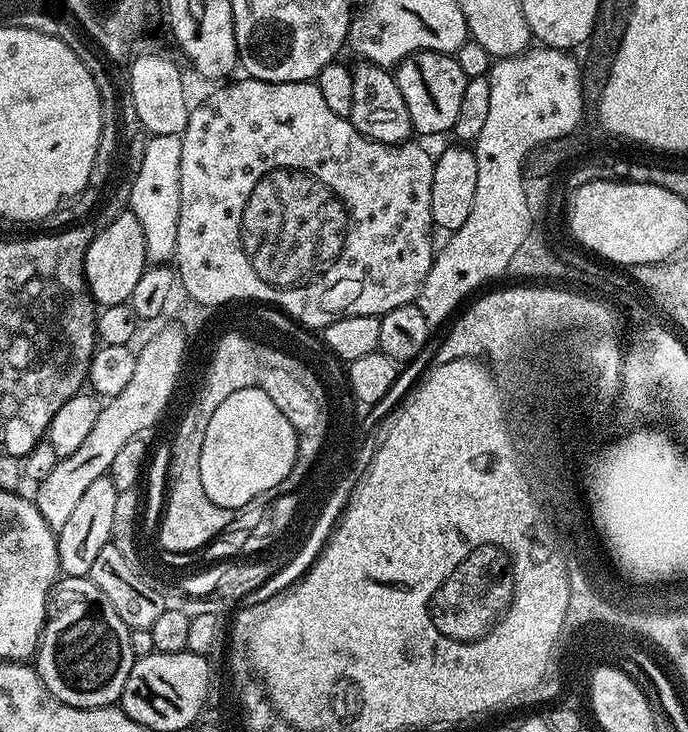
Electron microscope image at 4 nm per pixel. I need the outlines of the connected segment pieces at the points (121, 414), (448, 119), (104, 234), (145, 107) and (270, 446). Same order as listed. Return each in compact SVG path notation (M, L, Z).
M170 326L152 337L144 349L136 352L134 376L120 394L109 399L101 407L100 417L90 438L78 451L69 456L62 456L50 470L46 479L39 481L40 488L34 495L36 509L46 518L46 522L54 530L66 526L70 514L76 509L82 494L97 478L109 475L109 468L118 450L126 446L126 442L136 437L143 437L144 431L155 429L154 415L160 414L164 399L167 399L173 380L176 379L176 363L179 363L181 338L178 327Z
M417 52L414 58L395 65L394 75L398 90L402 90L402 98L406 98L406 110L410 110L410 122L417 133L436 136L439 132L448 134L453 131L469 79L462 74L462 66L458 66L455 55L447 52Z
M134 214L114 217L95 233L84 258L84 283L100 308L127 304L134 294L134 285L142 278L150 261L146 254L146 234L142 222Z
M144 52L141 56L133 55L130 60L132 69L128 72L128 84L132 87L132 98L130 94L130 108L136 111L136 116L140 119L139 126L145 133L161 136L162 134L174 134L180 136L185 126L188 125L188 114L190 104L184 101L184 80L180 77L180 68L168 56L163 56L160 52Z
M243 388L238 394L230 394L230 398L214 410L214 418L210 418L210 426L206 426L200 459L203 489L218 506L239 510L251 499L278 486L282 478L290 474L295 456L296 431L286 414L274 406L270 394L262 389Z

